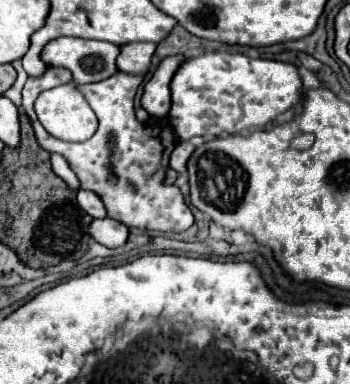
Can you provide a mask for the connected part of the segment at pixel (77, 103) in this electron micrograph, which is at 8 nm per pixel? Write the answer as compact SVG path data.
M69 83L63 87L55 87L49 91L43 91L35 101L35 113L41 121L41 125L57 139L63 141L85 141L97 131L97 117L91 111L89 103L83 99L83 95L77 91L77 83Z

